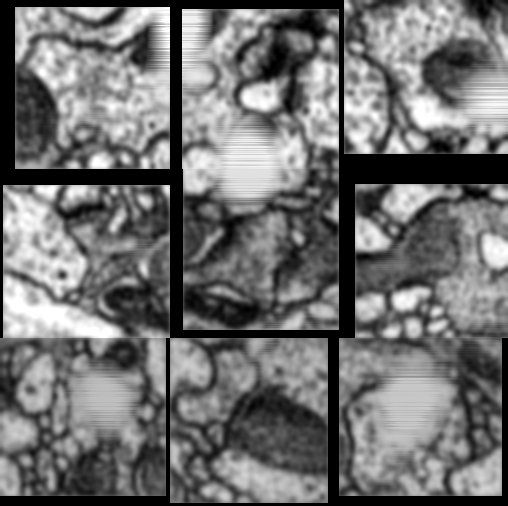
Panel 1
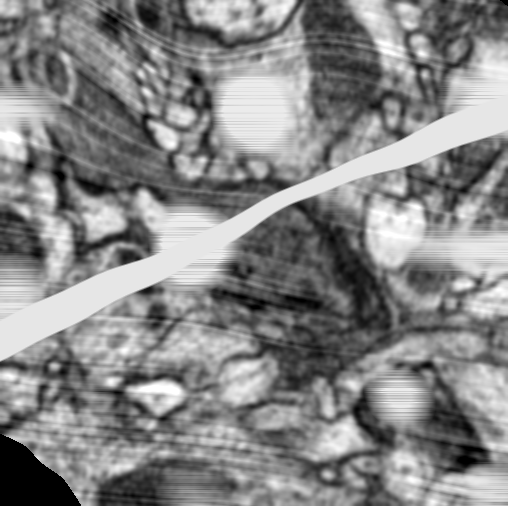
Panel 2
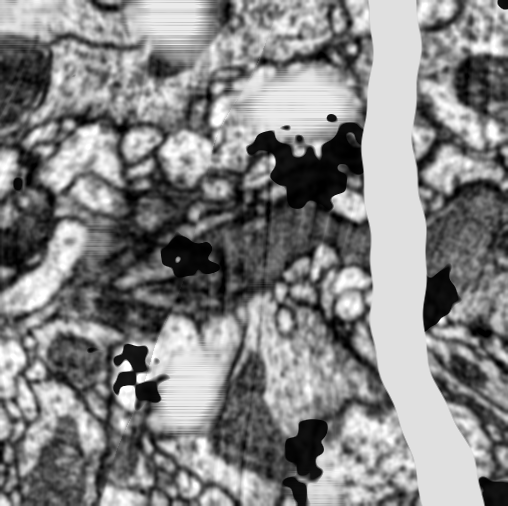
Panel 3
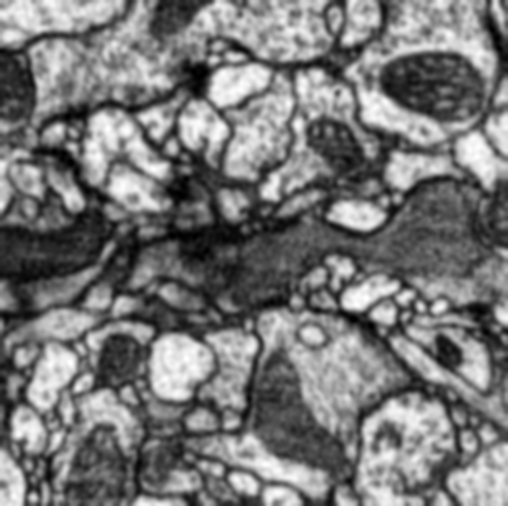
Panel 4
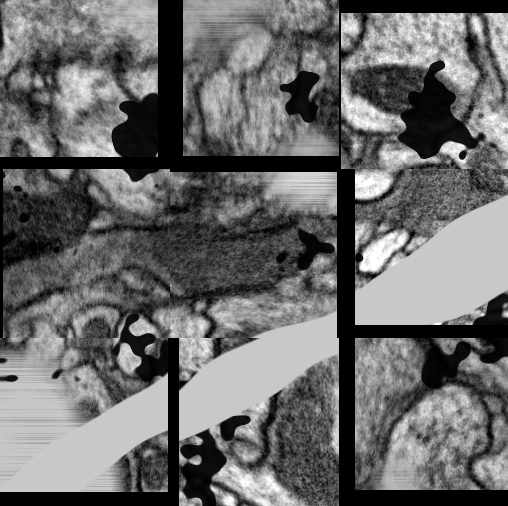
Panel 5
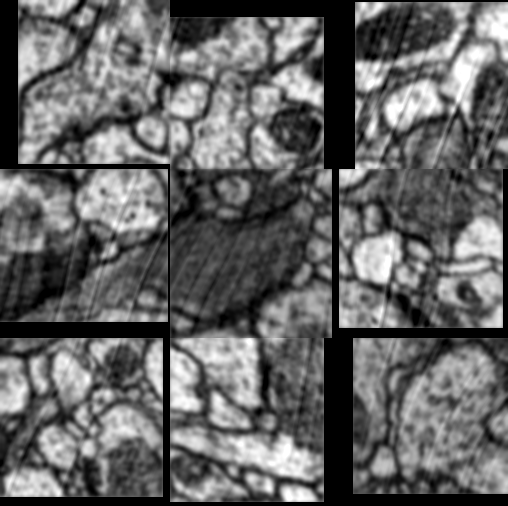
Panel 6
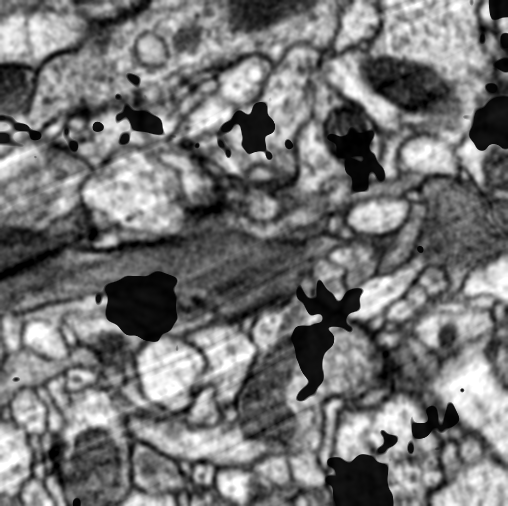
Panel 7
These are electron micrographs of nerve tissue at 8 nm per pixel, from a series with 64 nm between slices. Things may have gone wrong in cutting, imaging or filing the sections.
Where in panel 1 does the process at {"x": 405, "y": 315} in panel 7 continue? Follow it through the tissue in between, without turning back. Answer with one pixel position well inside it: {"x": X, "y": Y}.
{"x": 392, "y": 333}

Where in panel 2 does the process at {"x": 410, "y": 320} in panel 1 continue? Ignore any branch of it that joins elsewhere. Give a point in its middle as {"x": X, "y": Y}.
{"x": 177, "y": 87}

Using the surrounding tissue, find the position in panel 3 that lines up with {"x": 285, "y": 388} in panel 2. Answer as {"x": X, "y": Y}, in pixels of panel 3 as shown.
{"x": 139, "y": 180}

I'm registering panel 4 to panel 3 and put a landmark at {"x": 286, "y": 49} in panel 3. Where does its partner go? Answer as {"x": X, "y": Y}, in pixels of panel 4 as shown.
{"x": 286, "y": 51}

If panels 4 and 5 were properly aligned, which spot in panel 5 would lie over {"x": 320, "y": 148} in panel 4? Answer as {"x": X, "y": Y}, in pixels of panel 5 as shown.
{"x": 322, "y": 126}

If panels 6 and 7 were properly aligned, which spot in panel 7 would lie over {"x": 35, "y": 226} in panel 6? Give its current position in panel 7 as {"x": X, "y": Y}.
{"x": 34, "y": 201}

